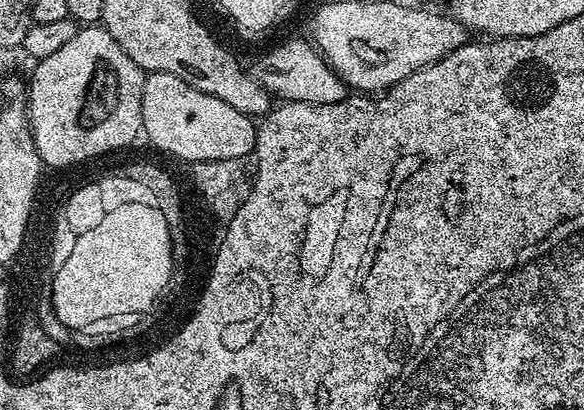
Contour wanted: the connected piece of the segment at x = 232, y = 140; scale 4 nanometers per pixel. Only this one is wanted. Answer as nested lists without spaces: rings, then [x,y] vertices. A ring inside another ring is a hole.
[[[150,73],[143,83],[143,103],[141,104],[141,124],[143,126],[144,136],[149,136],[149,141],[157,149],[162,149],[165,153],[170,153],[173,157],[182,157],[185,163],[194,161],[218,161],[219,159],[235,159],[242,160],[245,145],[252,146],[257,140],[257,125],[250,123],[251,118],[243,111],[235,111],[235,107],[230,107],[228,103],[223,103],[223,99],[215,99],[215,95],[207,95],[203,91],[199,91],[195,87],[191,87],[187,83],[183,83],[183,79],[179,79],[175,75],[167,75],[166,73]]]

